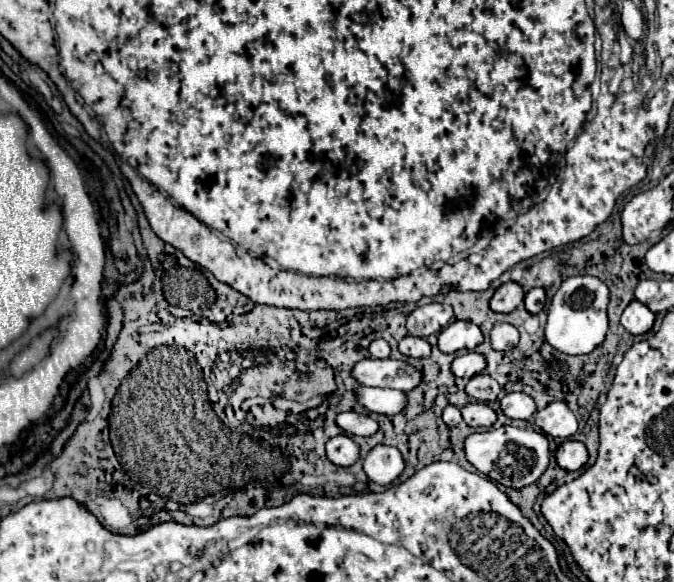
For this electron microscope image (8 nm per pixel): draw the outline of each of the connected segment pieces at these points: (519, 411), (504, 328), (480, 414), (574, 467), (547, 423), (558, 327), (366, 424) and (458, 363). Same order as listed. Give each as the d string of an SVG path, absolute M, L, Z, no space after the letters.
M508 393L500 401L500 409L510 419L530 419L536 411L534 399L526 393Z
M498 323L490 331L490 343L496 351L510 351L518 345L518 329L510 323Z
M468 403L464 405L462 409L462 417L468 425L476 427L476 425L482 425L482 427L492 427L492 423L496 421L496 413L494 409L490 409L486 403Z
M568 439L556 451L556 463L566 471L578 471L586 465L586 461L588 461L588 451L580 441Z
M550 403L546 409L536 413L534 421L546 435L568 439L578 431L578 421L566 403Z
M570 277L562 283L548 307L548 323L544 329L546 341L560 353L586 355L594 351L608 331L608 287L598 277Z
M338 413L336 415L336 425L346 433L346 435L374 435L378 431L378 423L370 419L368 415L362 413Z
M470 351L466 355L460 355L460 357L456 357L452 361L452 373L456 377L464 377L464 379L470 379L470 377L482 373L484 367L486 367L484 357L478 355L478 353L474 353L474 351Z

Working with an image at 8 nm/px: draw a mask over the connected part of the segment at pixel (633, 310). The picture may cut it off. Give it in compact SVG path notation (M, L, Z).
M634 299L634 301L624 309L620 323L622 323L622 327L624 327L628 333L632 333L632 335L644 335L644 333L648 333L648 331L652 329L652 325L654 325L654 313L652 313L646 305L642 305L640 301Z

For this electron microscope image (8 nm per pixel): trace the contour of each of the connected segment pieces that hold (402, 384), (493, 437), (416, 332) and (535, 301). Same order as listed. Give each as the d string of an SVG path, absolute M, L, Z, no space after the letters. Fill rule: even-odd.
M362 359L352 367L352 377L366 387L388 387L398 391L410 391L420 383L420 373L394 359Z
M500 427L484 433L472 433L464 443L464 451L470 465L474 465L480 473L490 477L492 481L504 483L504 487L514 487L514 489L522 489L538 481L538 477L546 471L550 463L548 441L542 433L536 433L534 429Z
M430 303L424 307L416 307L408 319L406 319L406 329L408 335L414 337L428 337L438 331L442 331L452 319L452 307L442 305L442 303Z
M532 289L532 291L528 291L528 293L526 293L526 297L524 297L526 311L528 311L528 313L532 313L532 315L540 313L540 311L542 311L542 307L544 307L544 301L546 301L546 295L544 295L544 291L542 291L542 289Z

